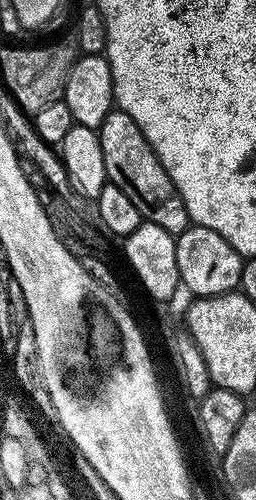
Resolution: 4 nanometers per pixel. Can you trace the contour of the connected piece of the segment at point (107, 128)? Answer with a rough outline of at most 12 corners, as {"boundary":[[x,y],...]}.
{"boundary":[[131,114],[96,129],[106,181],[175,238],[187,206]]}

